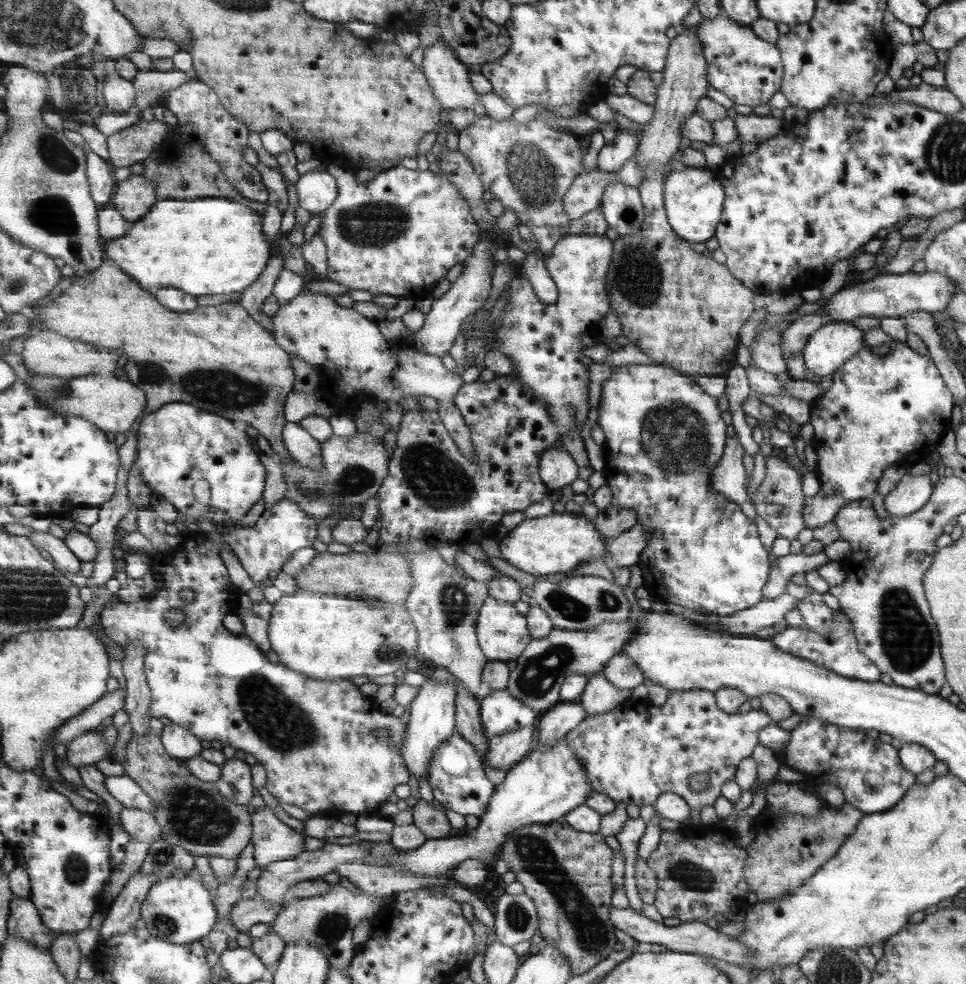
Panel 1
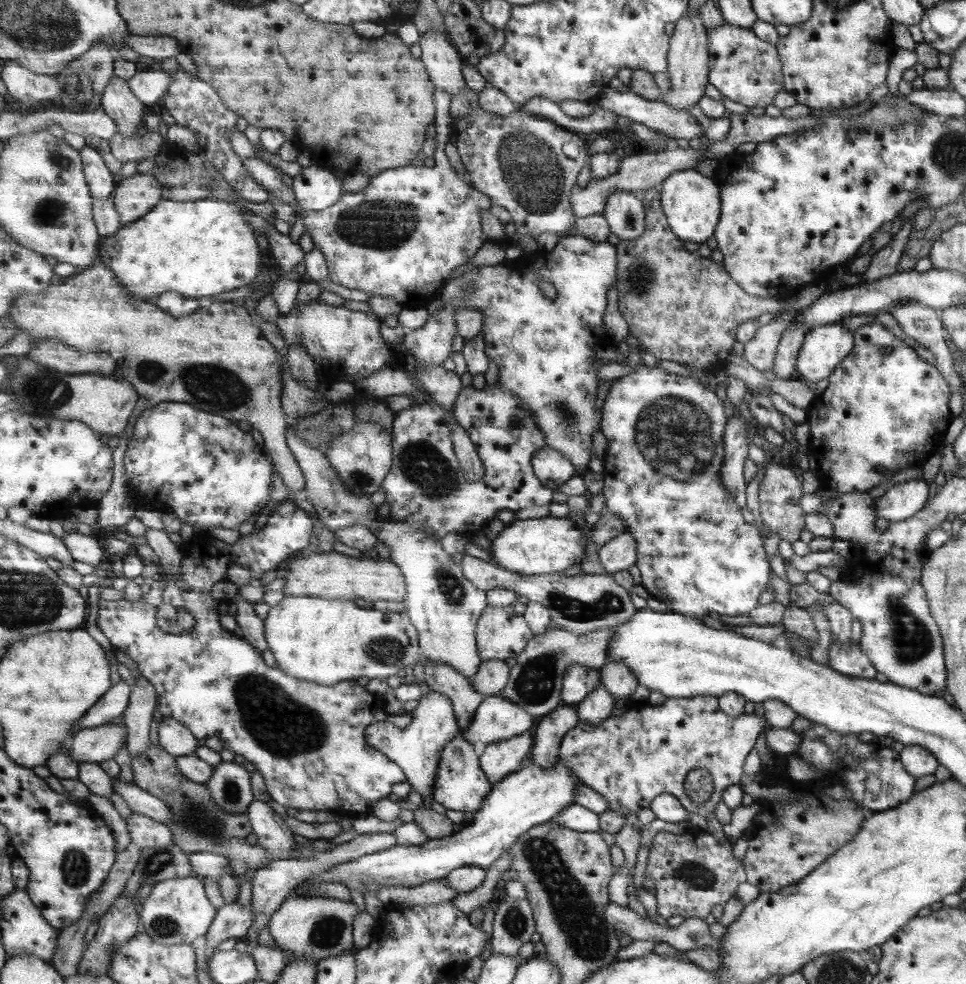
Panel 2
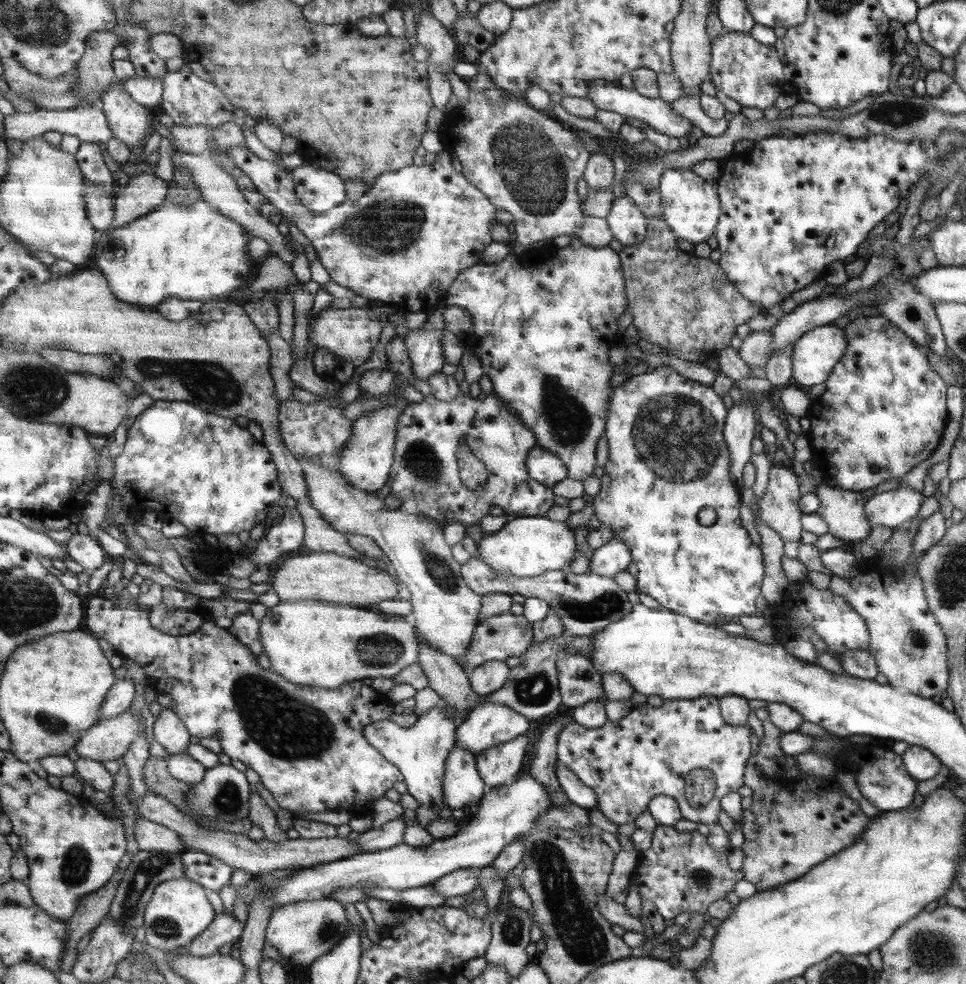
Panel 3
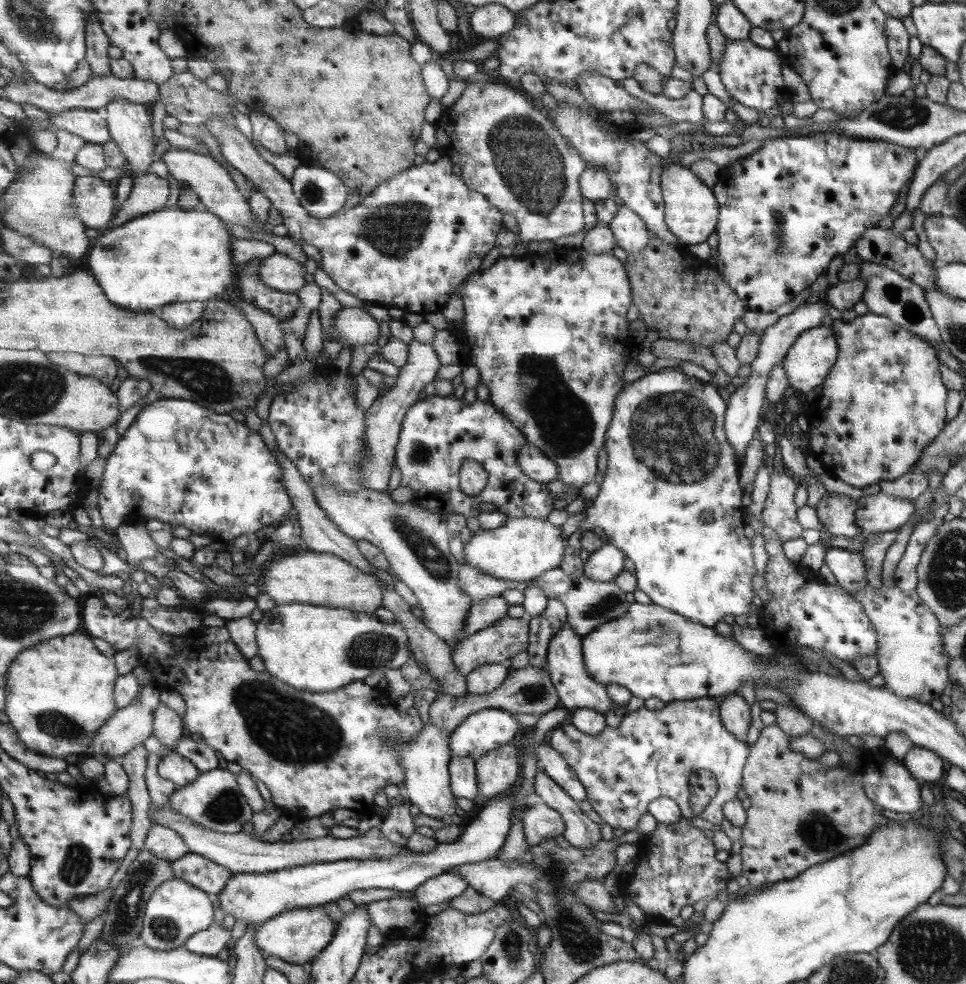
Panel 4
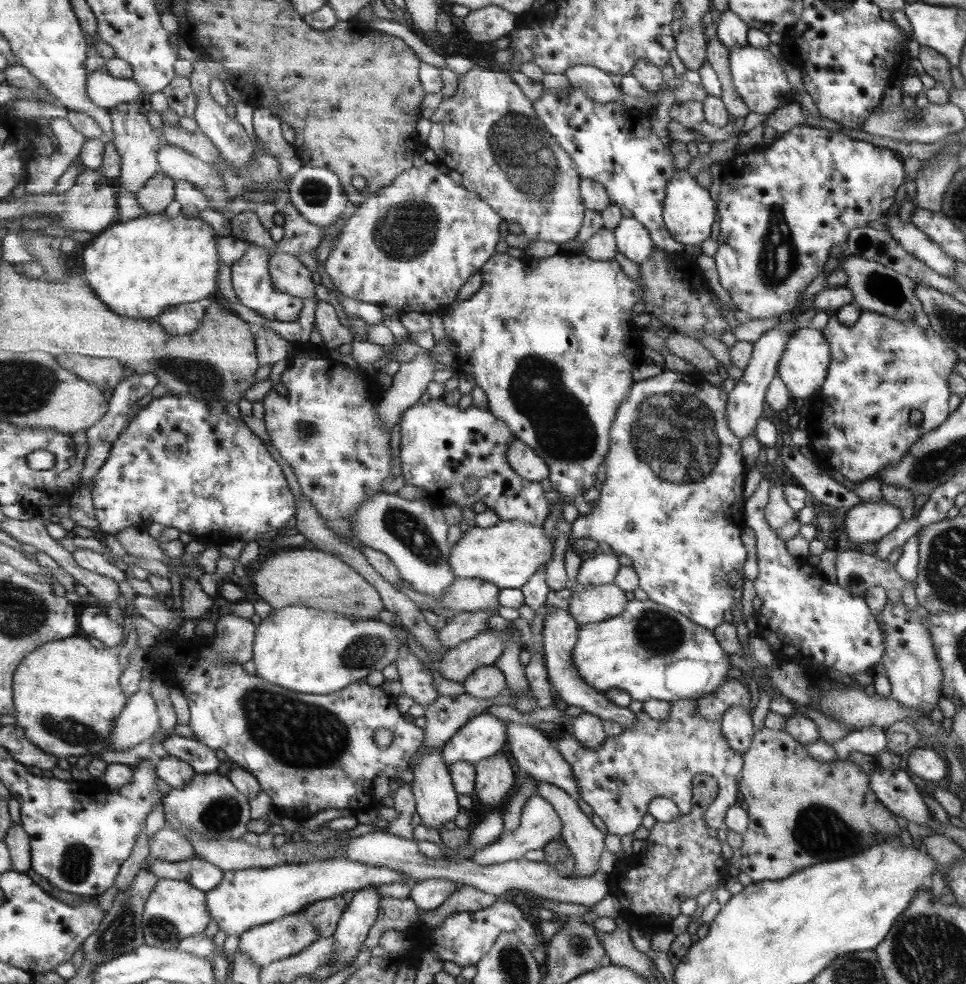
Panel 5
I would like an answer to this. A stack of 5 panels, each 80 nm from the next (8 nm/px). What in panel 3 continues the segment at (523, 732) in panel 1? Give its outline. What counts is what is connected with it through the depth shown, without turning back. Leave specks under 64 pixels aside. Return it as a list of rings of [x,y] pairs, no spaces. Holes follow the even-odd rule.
[[[519,735],[513,740],[477,754],[477,771],[485,788],[495,788],[514,782],[523,766],[525,748],[527,738],[525,735]]]

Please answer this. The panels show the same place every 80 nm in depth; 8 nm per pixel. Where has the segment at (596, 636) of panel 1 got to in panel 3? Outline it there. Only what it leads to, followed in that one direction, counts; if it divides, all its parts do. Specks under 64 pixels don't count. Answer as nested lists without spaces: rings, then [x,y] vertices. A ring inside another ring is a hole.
[[[564,630],[552,641],[543,641],[539,645],[530,645],[519,656],[521,657],[520,663],[508,670],[505,682],[492,693],[479,697],[479,700],[476,700],[475,707],[486,702],[501,704],[503,707],[515,710],[515,712],[529,721],[553,716],[557,713],[558,706],[560,705],[558,687],[556,686],[556,668],[554,667],[558,652],[567,647],[568,644],[574,651],[582,655],[584,654],[590,660],[591,637],[592,635],[573,636]]]

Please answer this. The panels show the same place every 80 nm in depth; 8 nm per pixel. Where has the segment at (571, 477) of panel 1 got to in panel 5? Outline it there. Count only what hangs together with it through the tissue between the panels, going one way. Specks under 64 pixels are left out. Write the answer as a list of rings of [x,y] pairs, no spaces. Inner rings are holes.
[[[518,439],[509,442],[506,460],[511,469],[524,480],[539,483],[550,475],[546,462],[529,445]]]

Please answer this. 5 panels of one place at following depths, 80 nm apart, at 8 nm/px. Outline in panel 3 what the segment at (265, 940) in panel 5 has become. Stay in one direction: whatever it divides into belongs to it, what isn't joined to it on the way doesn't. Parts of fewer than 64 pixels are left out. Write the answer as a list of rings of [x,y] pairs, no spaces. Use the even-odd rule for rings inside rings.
[[[334,899],[306,900],[294,902],[287,907],[275,909],[266,941],[273,945],[280,957],[293,967],[309,968],[319,958],[325,957],[347,938],[351,924],[345,916],[343,905]]]

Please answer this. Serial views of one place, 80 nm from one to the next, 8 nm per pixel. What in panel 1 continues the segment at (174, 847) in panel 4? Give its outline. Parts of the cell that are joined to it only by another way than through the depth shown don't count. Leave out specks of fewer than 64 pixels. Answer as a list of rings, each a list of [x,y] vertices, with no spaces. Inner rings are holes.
[[[124,807],[119,817],[125,830],[135,840],[152,845],[164,838],[162,824],[159,824],[156,816],[150,812]]]

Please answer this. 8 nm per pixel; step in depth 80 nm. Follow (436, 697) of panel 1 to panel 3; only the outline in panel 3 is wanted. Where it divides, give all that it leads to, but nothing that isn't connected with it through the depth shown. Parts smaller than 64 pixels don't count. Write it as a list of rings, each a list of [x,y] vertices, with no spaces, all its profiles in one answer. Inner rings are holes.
[[[437,705],[427,713],[421,714],[419,720],[409,728],[397,727],[391,720],[371,724],[366,729],[366,737],[387,760],[397,765],[407,792],[415,798],[418,806],[437,811],[438,808],[446,807],[443,794],[444,772],[446,759],[455,746],[455,727],[457,723],[447,719],[443,706]]]

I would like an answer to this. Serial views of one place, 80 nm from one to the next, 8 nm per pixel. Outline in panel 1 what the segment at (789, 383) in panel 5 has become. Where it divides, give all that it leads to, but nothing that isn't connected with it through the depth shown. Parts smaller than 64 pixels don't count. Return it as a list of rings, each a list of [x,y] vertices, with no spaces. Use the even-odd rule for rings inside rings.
[[[829,322],[808,336],[801,350],[803,364],[809,374],[817,380],[821,376],[833,375],[862,346],[862,331],[854,327],[851,322]]]

